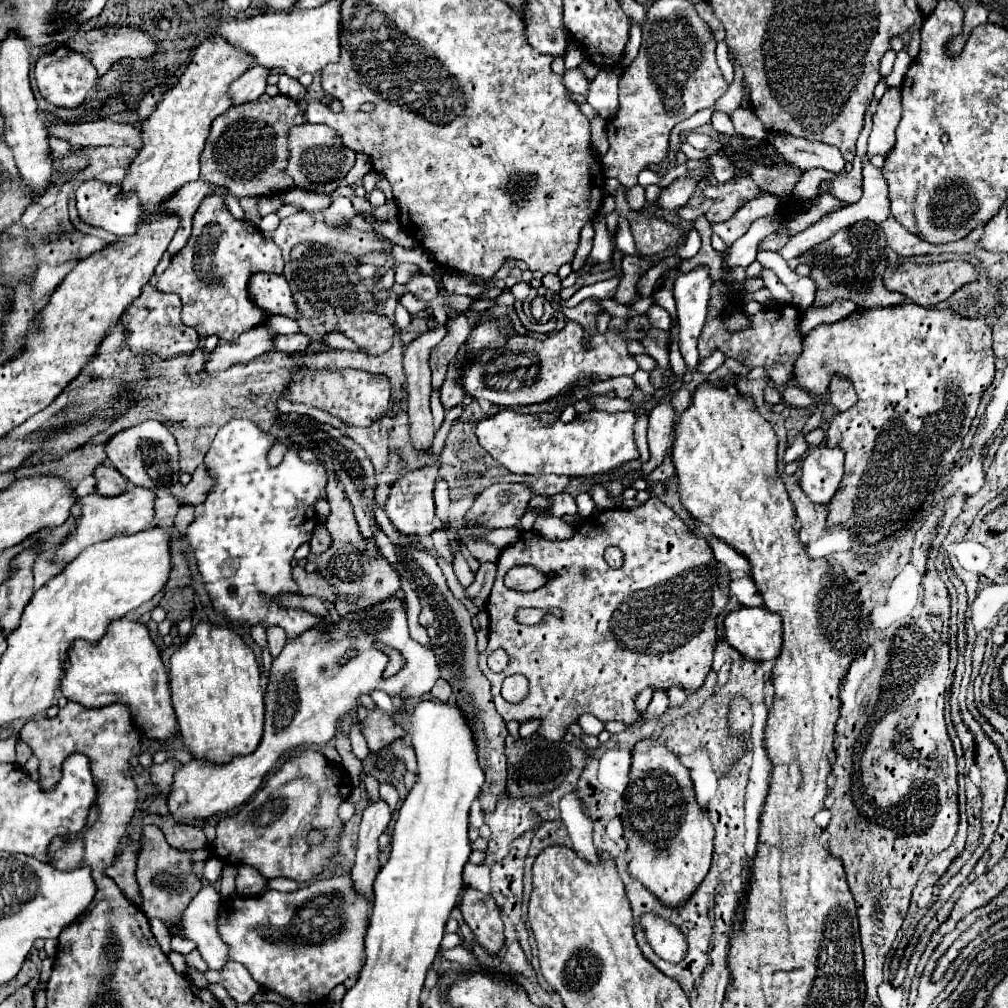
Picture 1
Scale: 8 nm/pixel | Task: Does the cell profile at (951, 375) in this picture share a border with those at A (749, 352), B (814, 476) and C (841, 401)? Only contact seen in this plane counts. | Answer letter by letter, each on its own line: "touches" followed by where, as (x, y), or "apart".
A: touches (796, 359)
B: touches (842, 468)
C: touches (853, 387)

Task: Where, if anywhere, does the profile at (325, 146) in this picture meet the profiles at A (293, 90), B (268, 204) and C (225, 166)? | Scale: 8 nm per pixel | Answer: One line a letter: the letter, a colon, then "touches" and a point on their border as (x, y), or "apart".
A: apart
B: apart
C: touches (288, 151)

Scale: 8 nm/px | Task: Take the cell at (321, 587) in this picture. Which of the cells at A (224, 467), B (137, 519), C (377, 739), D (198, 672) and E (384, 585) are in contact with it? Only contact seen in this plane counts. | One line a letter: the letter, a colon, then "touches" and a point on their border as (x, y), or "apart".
A: touches (294, 581)
B: apart
C: apart
D: apart
E: touches (328, 584)

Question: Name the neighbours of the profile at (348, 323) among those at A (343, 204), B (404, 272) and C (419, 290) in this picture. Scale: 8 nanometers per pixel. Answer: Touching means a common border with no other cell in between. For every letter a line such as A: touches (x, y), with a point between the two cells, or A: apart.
A: apart
B: apart
C: apart

